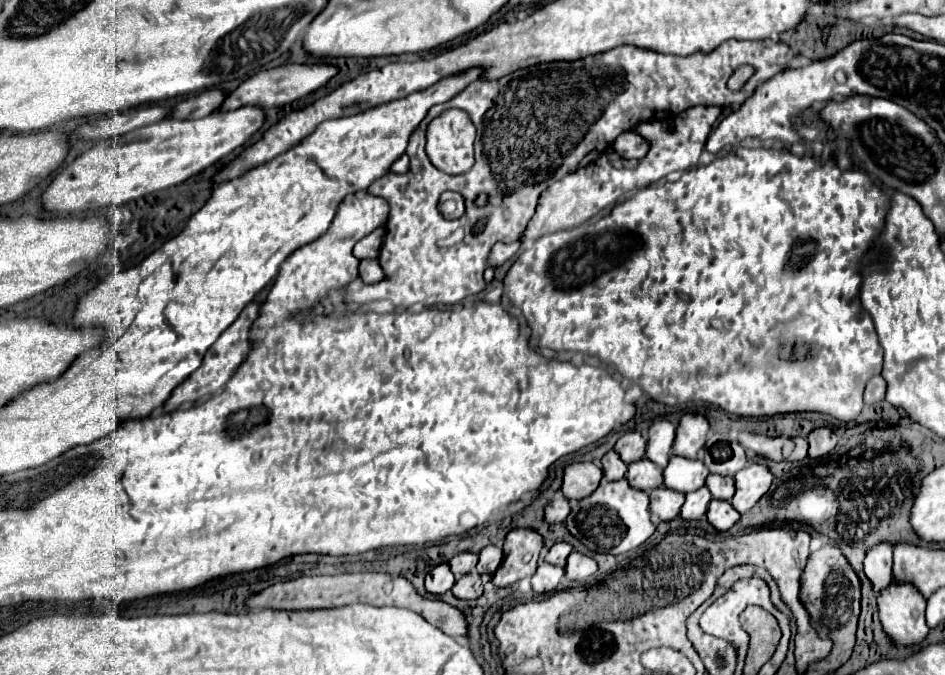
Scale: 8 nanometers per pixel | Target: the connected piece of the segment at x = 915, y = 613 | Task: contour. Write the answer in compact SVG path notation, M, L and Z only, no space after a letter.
M893 579L879 591L879 617L895 645L917 645L929 633L925 623L925 597L911 581Z

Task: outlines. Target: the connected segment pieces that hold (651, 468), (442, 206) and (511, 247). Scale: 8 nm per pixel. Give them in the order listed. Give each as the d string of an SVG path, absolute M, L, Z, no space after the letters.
M641 459L641 461L629 463L627 481L629 481L635 489L639 487L639 489L643 489L643 491L651 491L651 489L663 485L663 471L661 471L657 465L653 465L653 461Z
M445 191L439 199L439 211L445 219L459 219L465 213L465 199L459 193Z
M516 241L512 244L504 244L497 242L488 257L488 264L491 267L498 267L504 262L512 258L520 248L520 241Z

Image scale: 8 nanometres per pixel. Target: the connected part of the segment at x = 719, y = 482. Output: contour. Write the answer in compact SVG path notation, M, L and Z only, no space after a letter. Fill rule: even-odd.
M709 475L705 483L713 495L713 499L725 499L729 501L735 493L735 479L733 477L721 477L721 475Z

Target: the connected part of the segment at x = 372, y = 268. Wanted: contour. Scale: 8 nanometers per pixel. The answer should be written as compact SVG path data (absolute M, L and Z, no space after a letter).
M371 259L371 261L361 261L361 265L359 265L359 275L361 275L361 279L363 279L365 285L375 285L375 283L379 283L379 281L385 279L385 273L383 273L381 265L379 265L375 259Z

